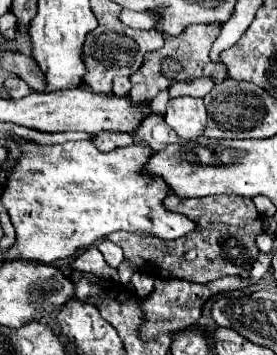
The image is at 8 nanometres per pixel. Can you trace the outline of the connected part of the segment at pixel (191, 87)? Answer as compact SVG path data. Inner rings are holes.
M187 80L183 84L169 86L169 98L177 98L177 96L199 96L201 98L213 86L215 84L211 80Z

